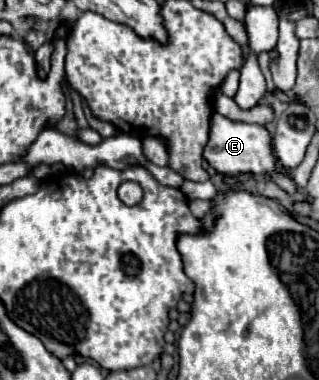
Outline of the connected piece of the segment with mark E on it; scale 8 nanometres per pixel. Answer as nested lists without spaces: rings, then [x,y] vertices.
[[[214,112],[210,122],[210,140],[204,148],[204,158],[210,166],[214,166],[222,174],[264,174],[268,176],[276,186],[280,186],[288,194],[296,194],[298,186],[292,180],[290,174],[284,174],[278,170],[278,160],[272,150],[272,136],[266,126],[260,124],[238,124],[232,120],[226,120],[224,116],[218,116]]]

